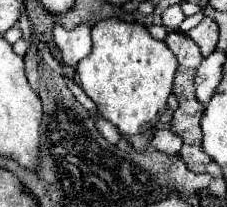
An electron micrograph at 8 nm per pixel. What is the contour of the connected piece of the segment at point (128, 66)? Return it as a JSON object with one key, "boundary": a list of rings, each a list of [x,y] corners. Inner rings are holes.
{"boundary":[[[115,17],[103,19],[103,23],[93,25],[91,37],[91,53],[77,63],[79,85],[121,135],[137,135],[165,111],[179,63],[167,43],[151,37],[143,23],[127,23]]]}

